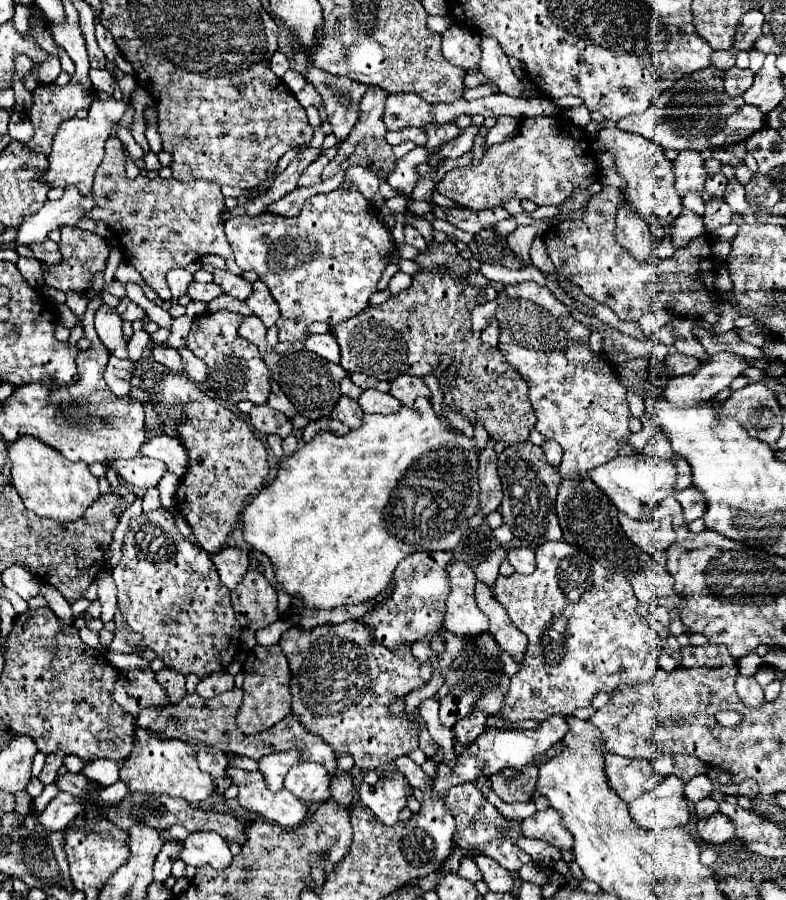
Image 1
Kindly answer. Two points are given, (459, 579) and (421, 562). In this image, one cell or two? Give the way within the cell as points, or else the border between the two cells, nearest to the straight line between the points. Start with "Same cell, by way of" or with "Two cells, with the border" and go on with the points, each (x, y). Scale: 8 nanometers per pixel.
Two cells, with the border (445, 628), (445, 602), (447, 599), (447, 594), (450, 592), (446, 565), (450, 561), (453, 561), (454, 559)

